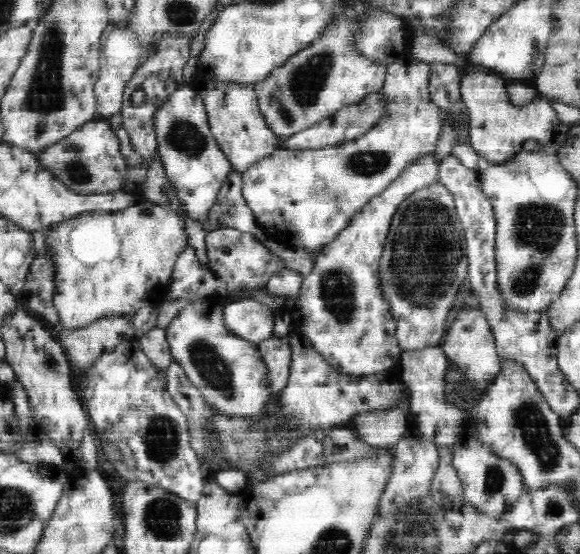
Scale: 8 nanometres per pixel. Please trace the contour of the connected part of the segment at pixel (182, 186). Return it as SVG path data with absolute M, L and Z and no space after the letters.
M192 84L181 85L161 103L154 116L154 126L165 175L175 187L185 215L202 224L218 200L221 185L232 172L232 165L211 133L203 99Z

